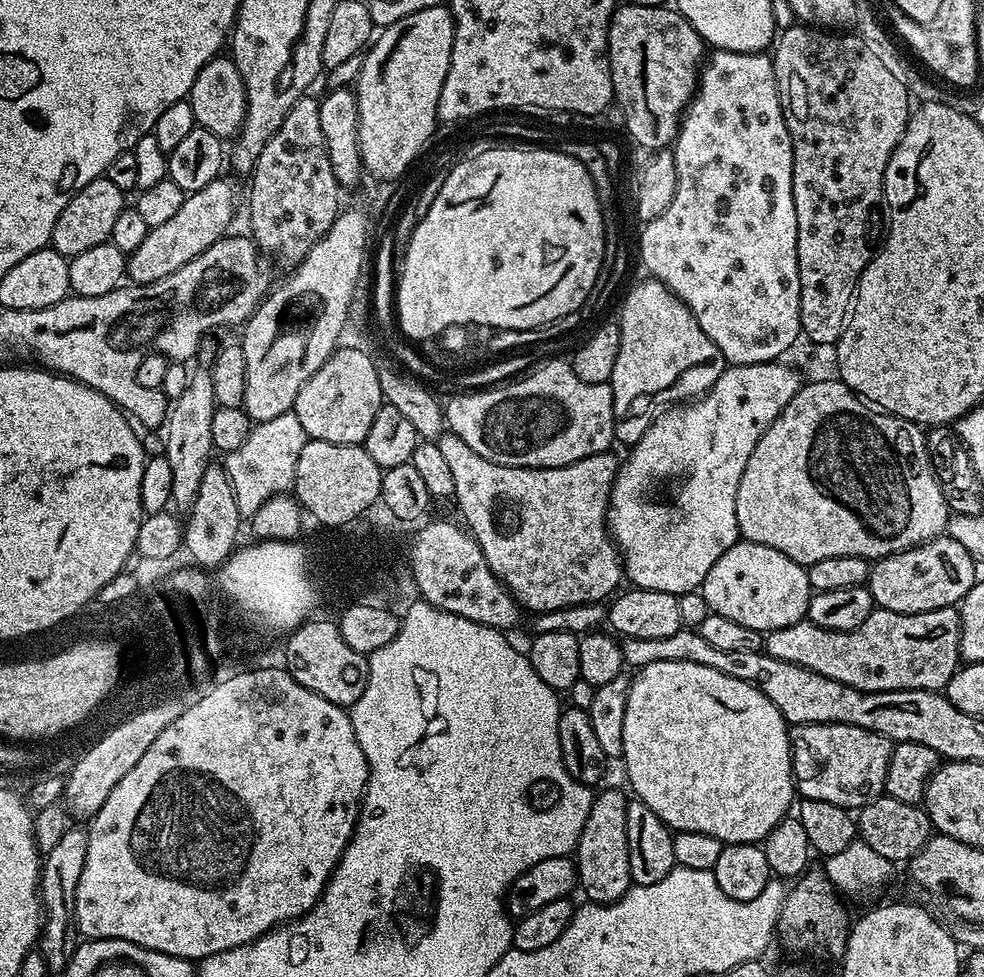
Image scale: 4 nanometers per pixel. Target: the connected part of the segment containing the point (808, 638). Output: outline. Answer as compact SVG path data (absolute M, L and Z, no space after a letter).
M955 607L939 608L918 614L902 614L891 612L885 608L876 608L854 630L826 630L807 618L794 622L794 626L782 626L778 630L767 633L762 640L763 651L774 658L782 658L782 662L794 662L794 666L802 666L806 670L814 670L814 674L822 674L822 678L834 678L834 682L842 682L846 686L854 686L854 690L863 692L905 692L906 690L926 690L935 692L947 689L950 678L956 673L961 663L959 652L960 614Z

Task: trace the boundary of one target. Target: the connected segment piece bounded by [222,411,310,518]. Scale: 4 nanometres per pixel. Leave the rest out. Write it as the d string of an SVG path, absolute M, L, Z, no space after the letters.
M291 411L278 414L278 418L270 418L270 422L253 423L246 442L223 457L222 467L232 483L241 517L251 518L268 499L293 491L298 454L302 454L302 446L306 446L309 438L306 430L302 430L302 422L298 422L295 411Z

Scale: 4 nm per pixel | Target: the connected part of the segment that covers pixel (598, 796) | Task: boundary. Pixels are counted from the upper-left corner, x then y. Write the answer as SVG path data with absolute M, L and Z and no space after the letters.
M608 788L605 792L597 791L592 798L590 814L586 818L586 826L582 826L582 834L576 843L574 859L576 862L576 879L579 887L584 888L585 901L593 904L609 904L626 890L632 887L630 874L630 846L626 842L626 810L629 797L623 796L616 788Z

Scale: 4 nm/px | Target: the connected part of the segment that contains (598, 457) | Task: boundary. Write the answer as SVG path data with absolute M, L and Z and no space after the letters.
M451 430L445 431L444 435L436 440L436 445L438 450L442 450L444 461L454 477L454 490L456 491L454 503L460 507L460 512L464 515L465 521L463 520L463 523L468 531L471 532L472 537L478 542L478 546L486 558L490 570L508 587L509 592L512 593L513 598L516 599L516 603L520 605L521 609L528 611L529 608L529 613L539 614L565 608L566 606L574 606L575 604L604 602L621 587L619 584L620 580L622 584L622 561L612 537L608 535L608 526L606 524L608 499L610 498L610 490L618 467L618 456L615 456L615 451L595 452L593 456L587 456L578 462L567 464L566 466L558 466L557 468L515 468L505 464L495 464L486 458L482 458L482 454L470 450L470 446L466 446L466 442L462 442L462 438L458 438L456 433Z

